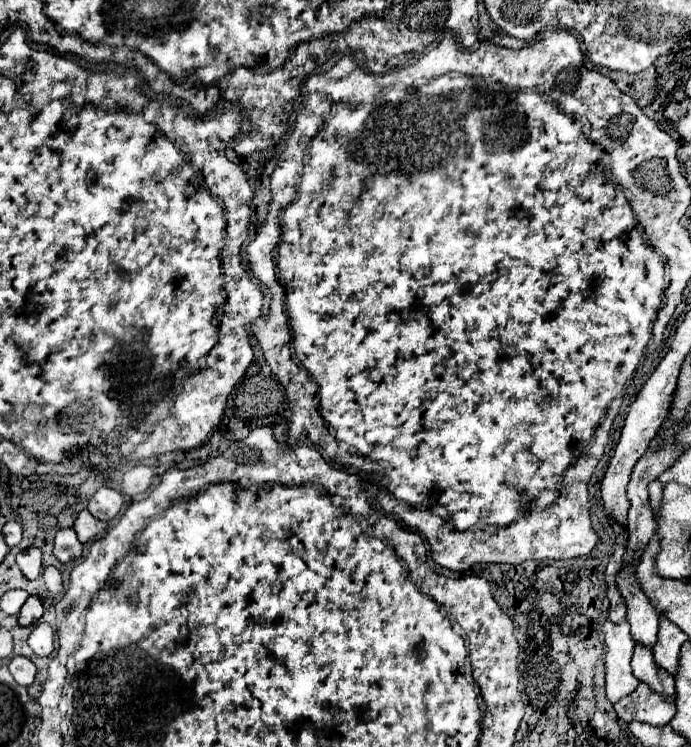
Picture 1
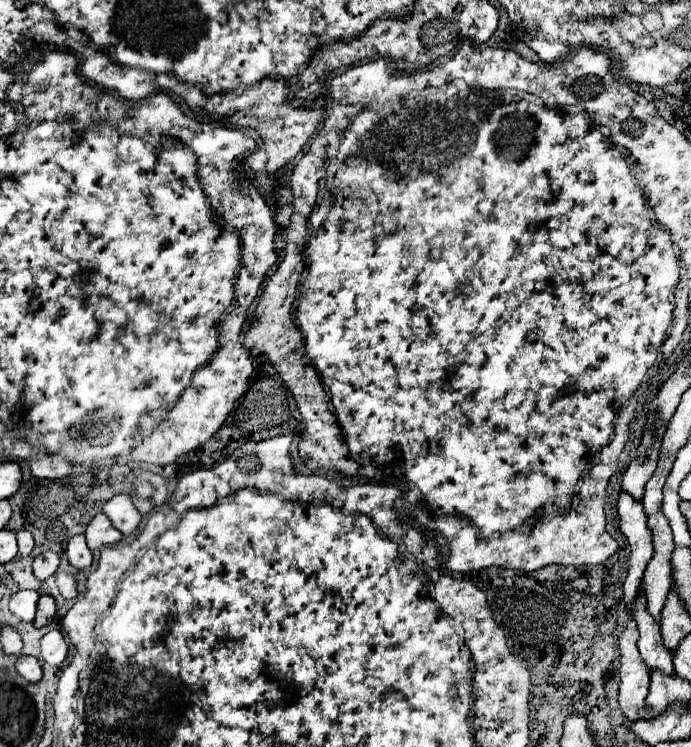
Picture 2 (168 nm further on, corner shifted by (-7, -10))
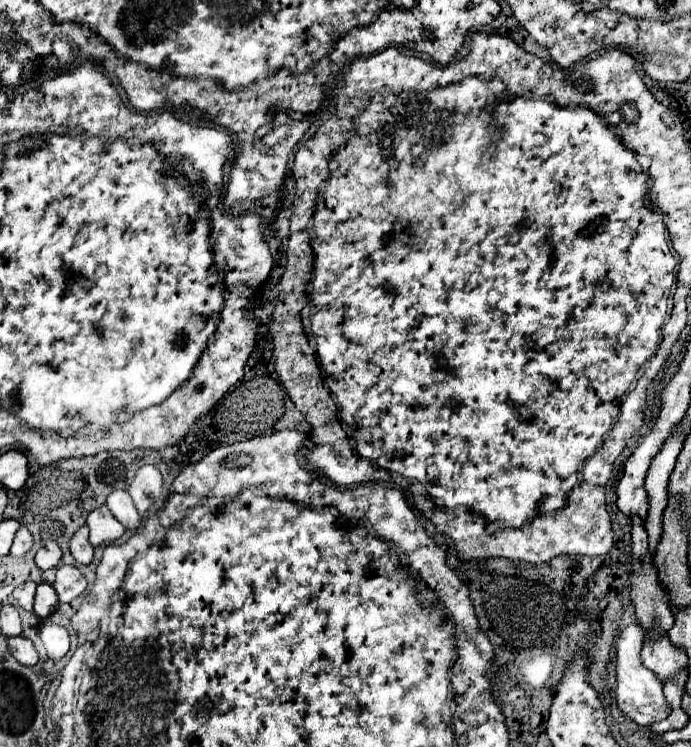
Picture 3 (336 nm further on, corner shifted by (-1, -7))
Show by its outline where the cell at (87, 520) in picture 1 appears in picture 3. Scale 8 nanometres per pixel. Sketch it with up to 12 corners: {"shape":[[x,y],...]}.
{"shape":[[106,505],[88,515],[90,543],[114,541],[126,531]]}

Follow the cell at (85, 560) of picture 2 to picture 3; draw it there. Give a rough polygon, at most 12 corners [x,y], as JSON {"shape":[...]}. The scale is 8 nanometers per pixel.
{"shape":[[86,525],[74,533],[70,551],[78,563],[92,561],[94,547]]}

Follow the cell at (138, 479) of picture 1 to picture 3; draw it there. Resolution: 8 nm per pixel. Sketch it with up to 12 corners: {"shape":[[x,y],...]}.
{"shape":[[154,465],[138,469],[130,497],[144,513],[162,493]]}

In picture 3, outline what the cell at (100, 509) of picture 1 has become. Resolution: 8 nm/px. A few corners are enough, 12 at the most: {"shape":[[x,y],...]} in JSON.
{"shape":[[112,491],[106,505],[126,529],[140,527],[128,491]]}

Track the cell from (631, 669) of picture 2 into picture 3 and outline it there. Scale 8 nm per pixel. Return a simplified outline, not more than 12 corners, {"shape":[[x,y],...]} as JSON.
{"shape":[[642,627],[616,641],[616,699],[638,725],[670,715],[660,679],[642,665]]}

